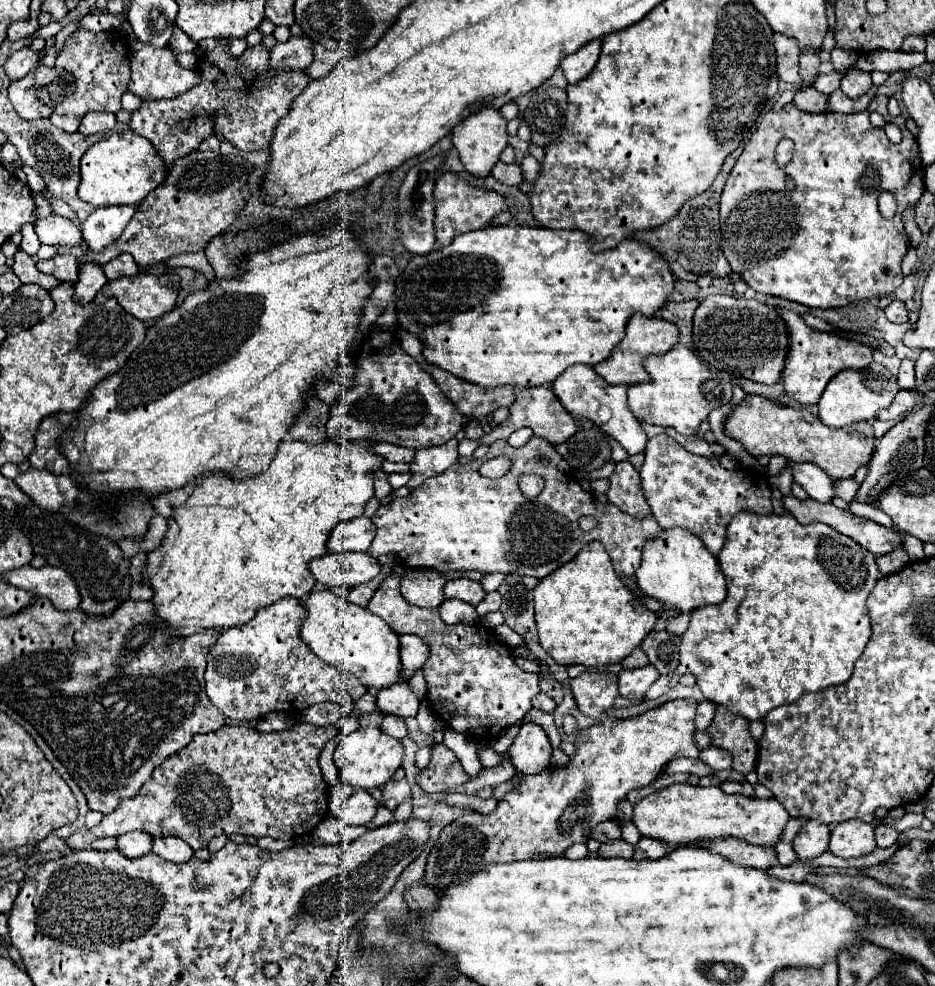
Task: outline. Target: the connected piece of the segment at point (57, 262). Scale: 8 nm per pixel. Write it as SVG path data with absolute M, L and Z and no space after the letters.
M59 253L47 261L37 261L37 267L47 275L57 277L59 281L69 281L69 283L77 281L79 263L77 257L71 253Z

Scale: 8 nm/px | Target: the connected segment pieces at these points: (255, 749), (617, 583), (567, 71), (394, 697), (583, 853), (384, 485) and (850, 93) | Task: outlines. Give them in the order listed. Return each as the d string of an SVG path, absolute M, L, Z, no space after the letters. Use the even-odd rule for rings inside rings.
M295 723L285 731L261 733L253 727L229 727L207 735L195 735L193 741L179 753L171 755L161 767L153 771L149 783L133 799L125 799L113 813L105 815L103 821L93 829L81 829L73 833L67 843L71 849L89 849L95 839L101 837L119 837L127 831L143 829L153 837L175 835L191 845L191 849L207 847L207 843L217 835L269 835L273 839L299 839L309 835L315 825L325 819L329 805L329 787L323 779L319 767L319 755L329 739L337 735L337 727L315 727L309 723ZM201 771L215 775L217 781L195 781Z
M589 543L587 547L583 547L583 551L579 551L579 555L571 563L543 577L533 589L533 595L535 595L535 623L537 623L539 643L559 665L565 667L575 663L581 663L585 667L621 663L635 647L641 645L641 641L653 629L657 619L655 613L635 611L637 599L627 589L627 585L623 585L623 581L615 575L611 559L601 543Z
M595 39L587 45L583 45L573 55L567 55L561 61L561 69L563 69L565 79L569 83L577 83L577 81L585 79L591 73L591 69L595 67L595 63L599 59L599 51L601 51L601 39Z
M397 683L395 687L387 687L377 693L377 707L383 713L399 715L399 717L415 717L419 709L419 699L407 687L407 683Z
M577 843L577 845L571 845L567 851L565 851L565 857L567 859L583 859L589 855L589 849L585 843Z
M379 469L375 473L375 497L377 499L383 499L383 497L387 497L393 491L393 487L387 481L387 477L389 477L389 473L385 473L383 469Z
M849 69L843 79L841 79L841 91L847 97L859 97L871 89L871 73L859 71L859 69Z

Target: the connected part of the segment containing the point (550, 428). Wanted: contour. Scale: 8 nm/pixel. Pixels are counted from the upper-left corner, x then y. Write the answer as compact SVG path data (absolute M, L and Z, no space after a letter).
M543 385L543 387L527 387L527 389L517 389L517 399L515 403L509 407L511 415L507 421L499 423L489 437L483 437L481 443L485 445L491 445L495 439L507 439L513 431L521 429L521 427L529 427L533 429L535 435L547 439L549 443L553 445L559 445L559 443L565 443L569 437L573 437L577 433L577 425L575 425L575 419L571 417L571 413L565 411L565 407L559 403L557 395L553 393L551 387Z

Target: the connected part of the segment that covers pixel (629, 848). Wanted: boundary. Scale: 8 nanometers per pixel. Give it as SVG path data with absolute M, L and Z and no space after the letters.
M619 839L619 841L611 841L607 845L599 847L599 855L601 857L623 857L623 859L631 859L633 857L633 845Z

